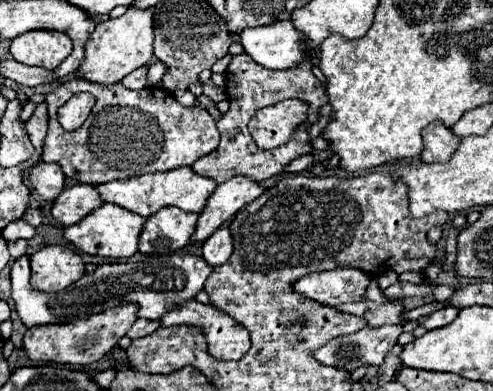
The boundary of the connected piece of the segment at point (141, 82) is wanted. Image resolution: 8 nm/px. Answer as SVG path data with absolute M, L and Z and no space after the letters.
M142 66L124 77L121 83L126 88L136 91L146 88L146 86L148 86L147 71L148 68L146 66Z

